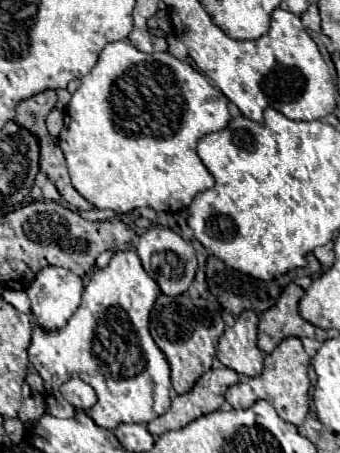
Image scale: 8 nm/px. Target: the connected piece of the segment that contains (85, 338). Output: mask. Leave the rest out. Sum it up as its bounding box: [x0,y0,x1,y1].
[27,250,171,430]

